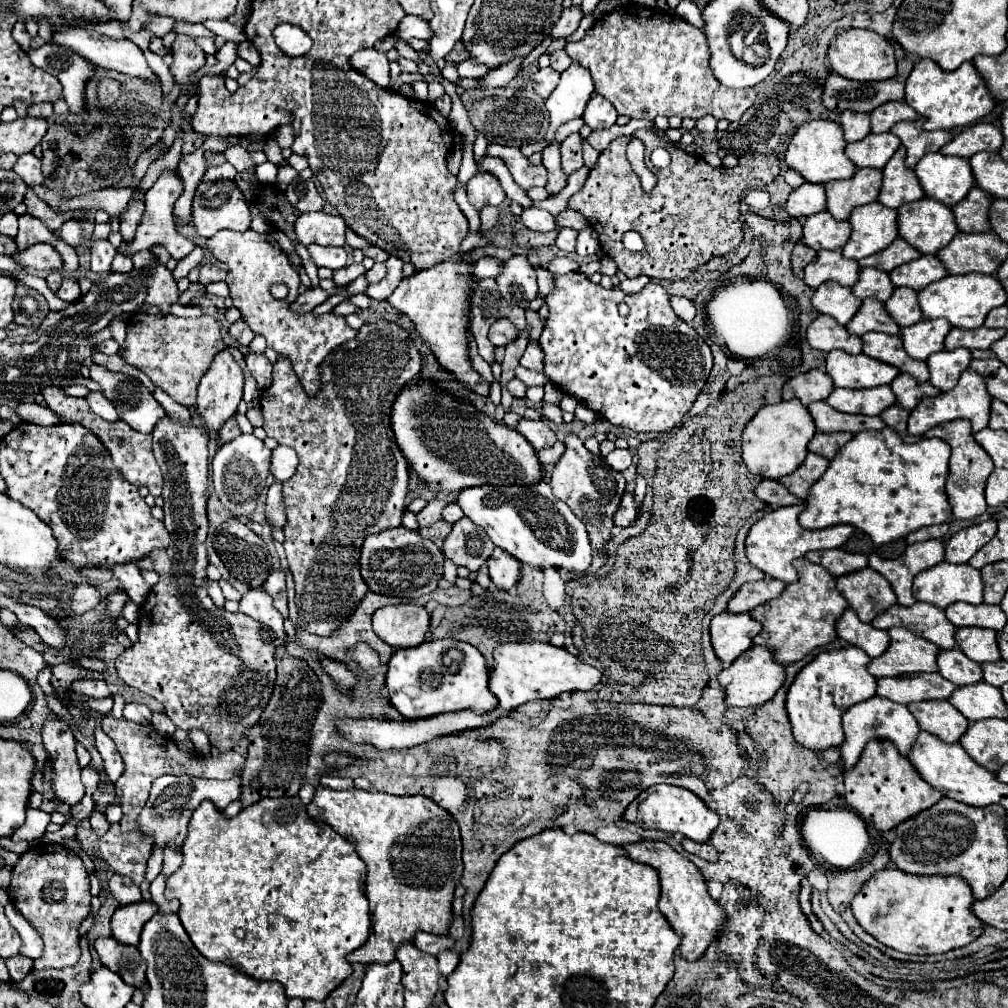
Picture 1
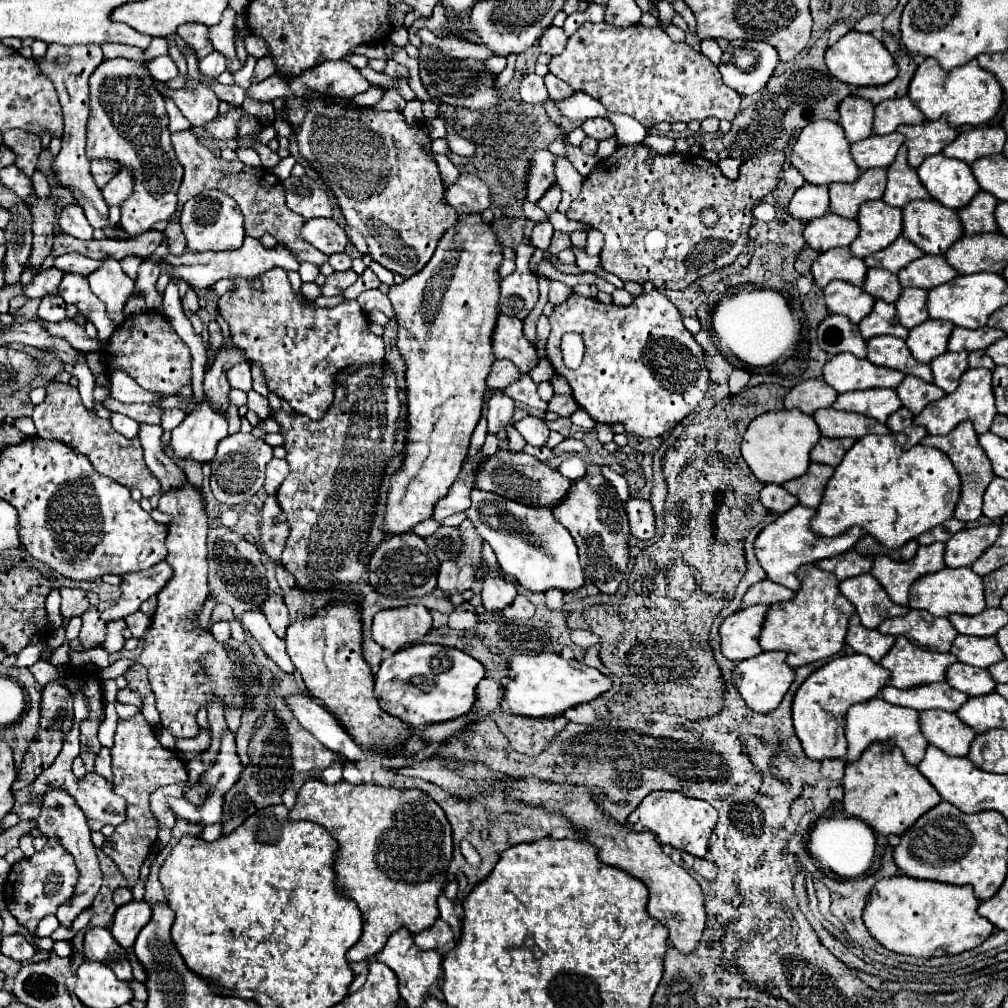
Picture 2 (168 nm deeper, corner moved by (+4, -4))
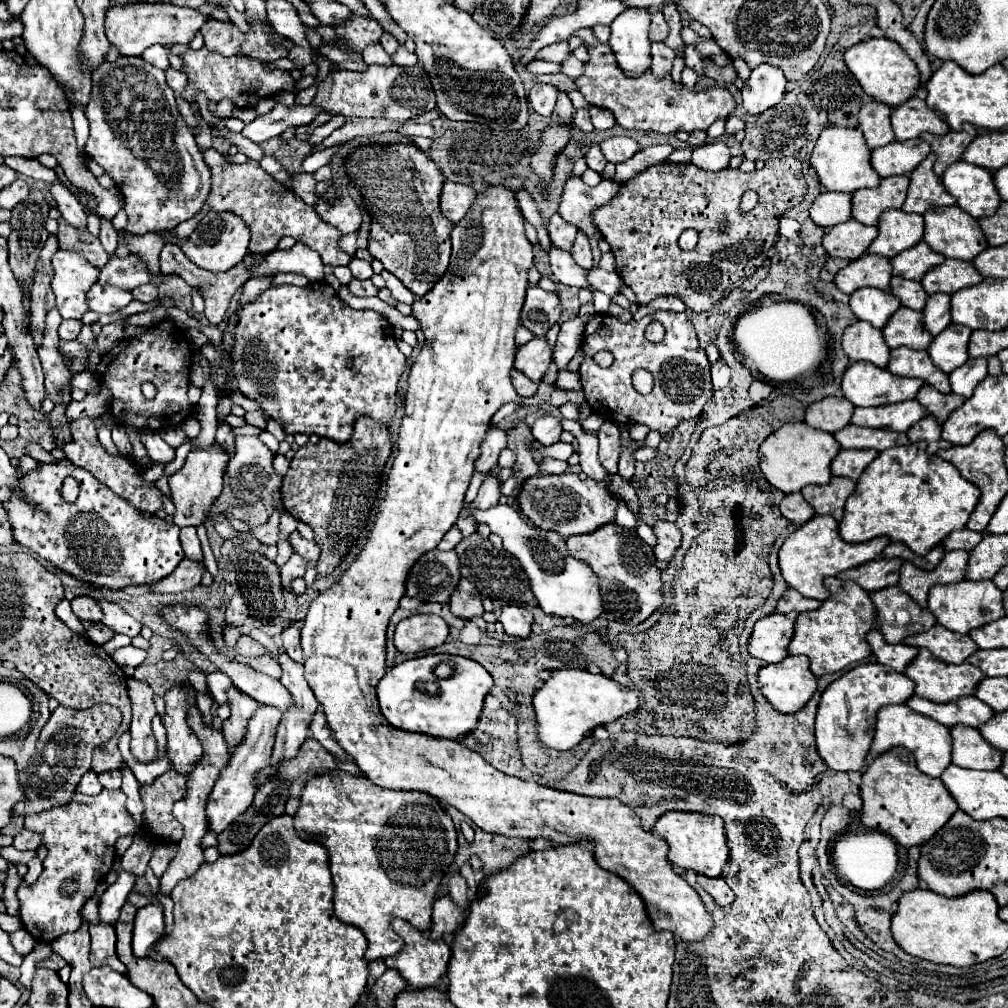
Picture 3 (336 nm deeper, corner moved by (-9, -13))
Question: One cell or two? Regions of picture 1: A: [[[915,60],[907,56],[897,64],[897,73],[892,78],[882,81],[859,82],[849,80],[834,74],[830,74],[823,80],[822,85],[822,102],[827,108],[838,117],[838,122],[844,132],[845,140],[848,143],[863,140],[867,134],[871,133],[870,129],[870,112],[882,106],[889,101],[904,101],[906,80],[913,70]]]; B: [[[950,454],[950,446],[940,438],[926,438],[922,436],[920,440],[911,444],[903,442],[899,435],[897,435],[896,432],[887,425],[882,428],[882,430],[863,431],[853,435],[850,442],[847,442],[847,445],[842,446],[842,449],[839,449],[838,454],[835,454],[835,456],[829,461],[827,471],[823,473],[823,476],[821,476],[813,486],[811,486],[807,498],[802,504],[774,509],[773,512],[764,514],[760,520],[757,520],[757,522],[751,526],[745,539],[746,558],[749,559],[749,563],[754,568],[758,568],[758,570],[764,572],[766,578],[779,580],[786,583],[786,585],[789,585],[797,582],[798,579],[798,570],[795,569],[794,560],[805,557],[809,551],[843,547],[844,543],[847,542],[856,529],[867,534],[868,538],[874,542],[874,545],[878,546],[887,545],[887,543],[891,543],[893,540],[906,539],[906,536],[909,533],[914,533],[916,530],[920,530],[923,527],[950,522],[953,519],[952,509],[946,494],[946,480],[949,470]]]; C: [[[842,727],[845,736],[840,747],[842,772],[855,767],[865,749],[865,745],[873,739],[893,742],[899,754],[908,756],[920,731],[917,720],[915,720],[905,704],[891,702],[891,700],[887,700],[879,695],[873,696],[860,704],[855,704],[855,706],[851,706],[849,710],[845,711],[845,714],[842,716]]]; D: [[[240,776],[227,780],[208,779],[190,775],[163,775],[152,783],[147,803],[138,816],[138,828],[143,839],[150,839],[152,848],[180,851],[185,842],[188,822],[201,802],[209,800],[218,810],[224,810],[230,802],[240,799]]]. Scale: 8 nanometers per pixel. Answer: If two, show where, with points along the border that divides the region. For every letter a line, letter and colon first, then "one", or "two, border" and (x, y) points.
A: two, border (869, 113), (847, 109), (838, 117)
B: two, border (803, 502), (804, 508), (797, 515), (803, 527), (819, 529), (847, 523), (855, 529)
C: one
D: one

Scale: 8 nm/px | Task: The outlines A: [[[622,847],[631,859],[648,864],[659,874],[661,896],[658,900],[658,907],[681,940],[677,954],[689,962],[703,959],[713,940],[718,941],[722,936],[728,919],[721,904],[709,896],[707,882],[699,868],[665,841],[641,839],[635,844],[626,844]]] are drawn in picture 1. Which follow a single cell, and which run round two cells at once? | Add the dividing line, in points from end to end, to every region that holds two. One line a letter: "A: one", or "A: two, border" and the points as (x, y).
A: one

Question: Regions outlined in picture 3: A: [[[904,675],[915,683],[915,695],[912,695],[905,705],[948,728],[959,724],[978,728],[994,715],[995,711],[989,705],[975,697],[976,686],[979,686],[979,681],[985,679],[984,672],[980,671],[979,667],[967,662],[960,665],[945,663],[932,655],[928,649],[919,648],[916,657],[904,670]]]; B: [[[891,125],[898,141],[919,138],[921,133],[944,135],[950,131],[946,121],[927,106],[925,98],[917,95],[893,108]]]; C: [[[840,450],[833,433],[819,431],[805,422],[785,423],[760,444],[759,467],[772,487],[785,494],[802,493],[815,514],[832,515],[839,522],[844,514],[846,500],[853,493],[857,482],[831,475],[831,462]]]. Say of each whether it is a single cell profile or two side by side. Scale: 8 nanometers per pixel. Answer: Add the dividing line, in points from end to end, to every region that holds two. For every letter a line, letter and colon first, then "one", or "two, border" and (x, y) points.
A: two, border (915, 694), (934, 702), (948, 702), (963, 695), (974, 695)
B: one
C: two, border (833, 476), (825, 484), (807, 484), (799, 492)

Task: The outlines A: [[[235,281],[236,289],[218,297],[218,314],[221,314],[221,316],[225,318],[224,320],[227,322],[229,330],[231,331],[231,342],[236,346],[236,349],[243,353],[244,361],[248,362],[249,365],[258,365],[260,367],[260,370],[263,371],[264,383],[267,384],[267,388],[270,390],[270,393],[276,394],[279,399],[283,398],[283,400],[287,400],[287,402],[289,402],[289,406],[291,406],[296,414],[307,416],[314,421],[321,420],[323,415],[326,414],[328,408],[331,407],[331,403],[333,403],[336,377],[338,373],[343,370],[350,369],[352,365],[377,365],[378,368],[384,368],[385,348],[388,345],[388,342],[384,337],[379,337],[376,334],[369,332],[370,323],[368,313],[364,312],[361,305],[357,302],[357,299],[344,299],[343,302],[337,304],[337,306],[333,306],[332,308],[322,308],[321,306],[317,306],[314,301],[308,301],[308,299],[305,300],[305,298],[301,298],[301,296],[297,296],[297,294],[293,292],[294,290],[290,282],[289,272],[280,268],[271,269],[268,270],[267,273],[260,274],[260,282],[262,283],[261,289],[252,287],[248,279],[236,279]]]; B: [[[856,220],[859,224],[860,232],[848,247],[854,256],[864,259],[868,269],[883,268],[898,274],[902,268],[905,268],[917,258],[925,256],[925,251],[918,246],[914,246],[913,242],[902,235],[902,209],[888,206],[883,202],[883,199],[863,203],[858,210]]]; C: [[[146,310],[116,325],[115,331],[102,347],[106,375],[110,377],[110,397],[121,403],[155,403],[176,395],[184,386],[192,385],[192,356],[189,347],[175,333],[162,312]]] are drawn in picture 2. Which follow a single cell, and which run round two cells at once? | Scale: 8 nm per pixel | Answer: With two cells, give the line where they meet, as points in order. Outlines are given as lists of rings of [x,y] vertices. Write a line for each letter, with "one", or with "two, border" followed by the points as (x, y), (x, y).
A: one
B: two, border (901, 235), (882, 249), (870, 253), (864, 259)
C: two, border (109, 376), (120, 369), (140, 387), (150, 391), (159, 391), (166, 396)

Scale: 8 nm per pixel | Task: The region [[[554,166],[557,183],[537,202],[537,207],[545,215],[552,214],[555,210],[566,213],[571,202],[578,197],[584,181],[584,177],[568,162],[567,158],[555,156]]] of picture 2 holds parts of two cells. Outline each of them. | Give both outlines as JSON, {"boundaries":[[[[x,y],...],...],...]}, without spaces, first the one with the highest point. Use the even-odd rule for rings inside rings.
{"boundaries":[[[[555,156],[555,172],[557,183],[562,193],[558,210],[566,213],[571,202],[576,199],[581,191],[584,177],[568,162],[567,158]]],[[[556,183],[543,195],[543,198],[537,202],[537,207],[539,207],[545,215],[552,214],[555,210],[558,210],[561,198],[562,193],[558,183]]]]}

